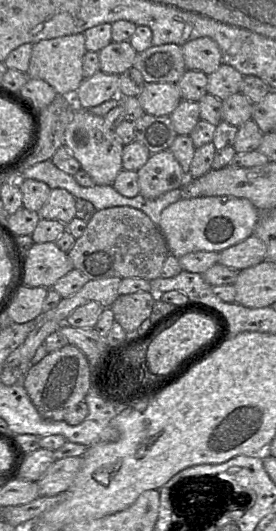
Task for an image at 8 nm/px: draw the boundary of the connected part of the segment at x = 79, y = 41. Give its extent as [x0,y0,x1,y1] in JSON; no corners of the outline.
[26,33,86,97]

